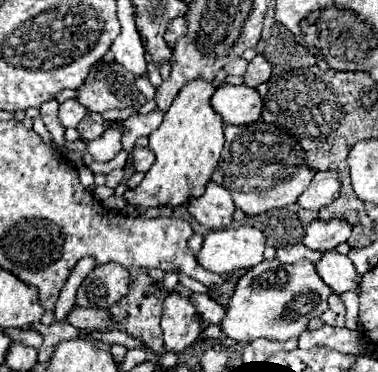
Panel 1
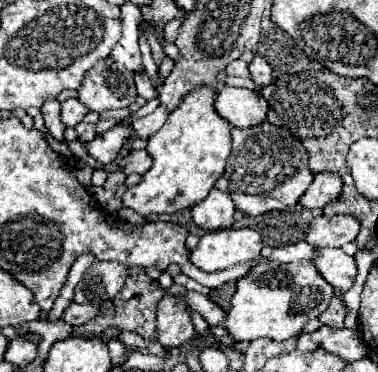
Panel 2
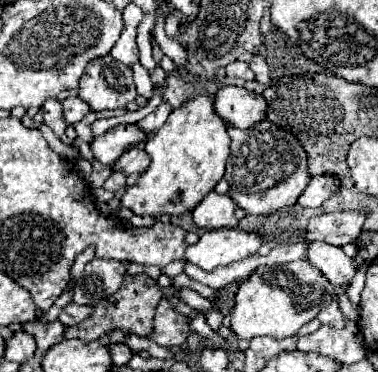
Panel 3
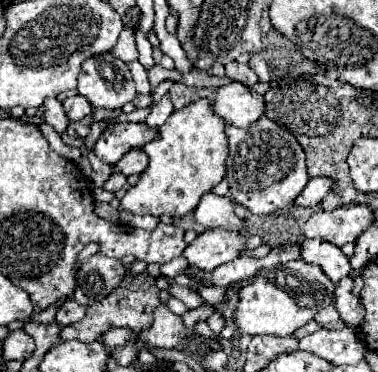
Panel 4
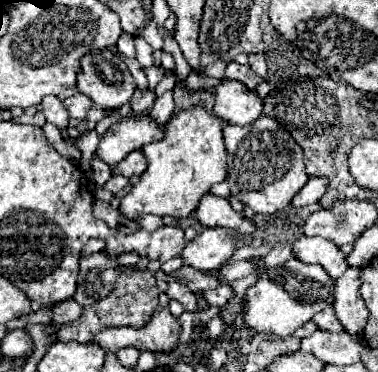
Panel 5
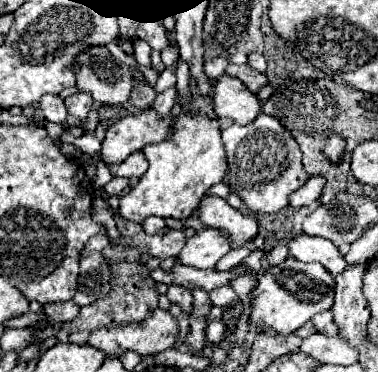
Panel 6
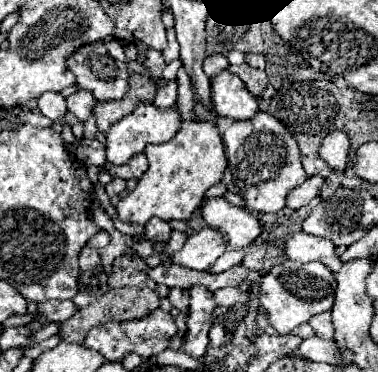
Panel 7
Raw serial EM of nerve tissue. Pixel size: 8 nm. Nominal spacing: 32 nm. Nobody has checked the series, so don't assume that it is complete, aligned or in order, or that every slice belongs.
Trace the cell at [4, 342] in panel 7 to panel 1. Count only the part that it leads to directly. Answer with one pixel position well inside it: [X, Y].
[22, 359]

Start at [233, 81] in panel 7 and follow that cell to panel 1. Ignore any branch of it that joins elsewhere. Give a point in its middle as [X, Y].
[240, 106]

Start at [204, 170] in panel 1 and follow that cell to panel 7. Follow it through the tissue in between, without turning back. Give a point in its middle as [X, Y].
[181, 171]

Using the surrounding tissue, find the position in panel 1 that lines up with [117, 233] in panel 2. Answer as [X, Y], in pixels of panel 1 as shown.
[118, 230]

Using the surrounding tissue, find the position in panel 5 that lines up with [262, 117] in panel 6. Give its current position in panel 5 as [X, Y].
[262, 117]

